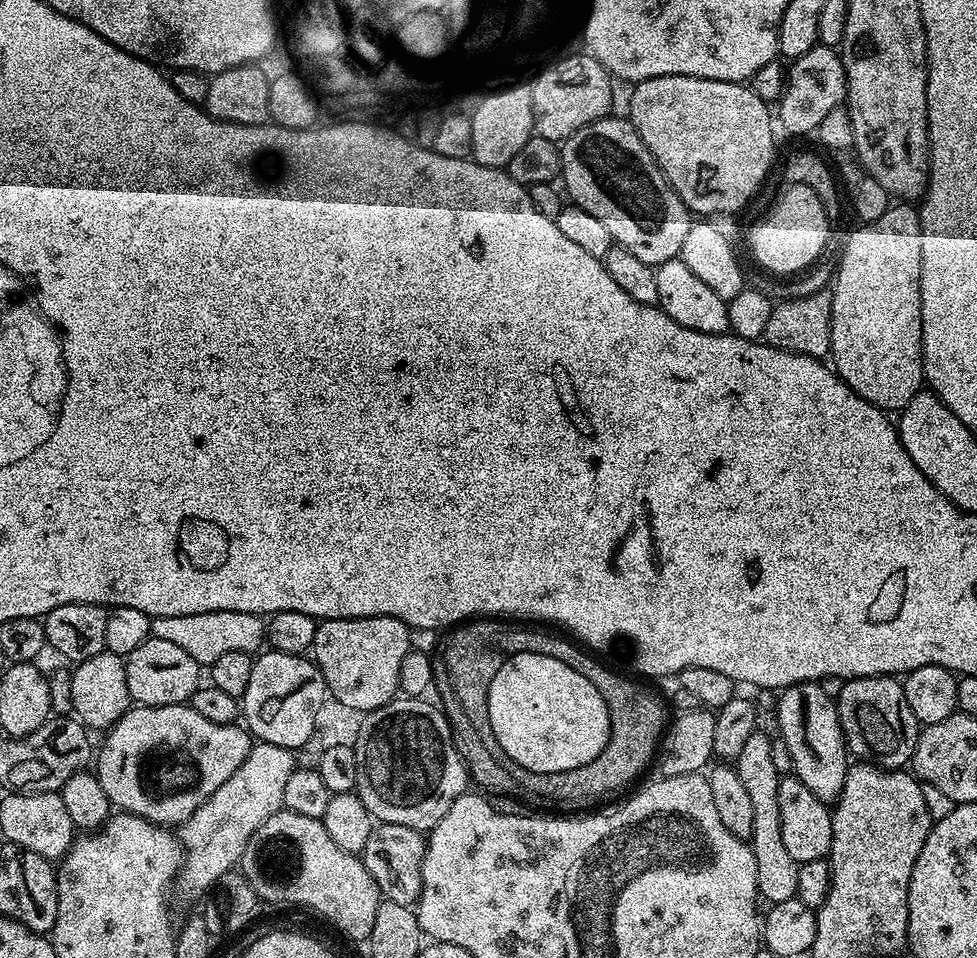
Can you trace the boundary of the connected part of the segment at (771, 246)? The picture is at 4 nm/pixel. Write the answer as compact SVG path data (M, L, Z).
M800 184L791 185L787 190L768 216L762 217L748 232L748 248L753 258L776 276L792 276L810 267L828 244L830 221L818 194Z

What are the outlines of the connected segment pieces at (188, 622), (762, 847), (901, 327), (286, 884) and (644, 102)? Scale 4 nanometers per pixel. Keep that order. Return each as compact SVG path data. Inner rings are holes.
M207 612L206 614L186 614L185 616L158 616L152 621L152 635L174 642L194 662L210 666L222 658L222 654L235 651L255 653L265 643L266 624L261 617L241 612ZM256 648L256 649L255 649Z
M763 730L752 732L746 746L742 746L742 754L738 754L734 761L734 767L754 806L750 843L756 859L756 891L761 901L768 900L769 905L774 905L796 899L800 865L794 858L790 858L790 854L786 854L786 845L782 842L782 814L778 814L778 786L782 774L774 770L774 761L770 759L771 745L770 736Z
M896 202L878 218L869 224L861 223L848 236L844 244L844 253L840 256L840 269L836 272L836 285L830 288L832 293L832 317L830 318L830 364L837 376L850 385L860 397L879 408L885 414L899 413L905 408L926 384L924 379L924 351L922 350L922 306L920 305L920 271L922 270L922 230L919 211L911 203Z
M287 810L276 812L254 830L238 868L261 901L313 908L352 940L367 941L370 930L374 930L374 917L382 899L378 886L363 859L355 852L342 850L326 834L323 820Z
M659 76L658 78L641 80L633 88L636 89L633 90L632 97L630 97L628 100L628 112L626 112L627 119L632 121L634 130L642 138L642 142L646 146L646 150L650 150L650 154L654 158L654 162L662 170L662 174L665 178L668 179L672 189L674 189L674 191L680 195L680 197L682 198L682 202L684 203L684 205L686 205L686 207L688 207L688 211L700 218L716 218L716 215L718 215L719 212L736 212L739 210L739 208L746 207L747 204L751 202L752 195L754 195L755 192L763 186L764 179L767 178L768 171L770 171L772 168L772 159L774 159L776 156L776 136L774 133L772 133L772 120L774 124L774 116L772 112L771 114L768 113L768 108L770 108L769 101L758 98L758 94L747 83L735 84L734 82L718 82L717 80L711 80L710 78L694 78L693 76Z

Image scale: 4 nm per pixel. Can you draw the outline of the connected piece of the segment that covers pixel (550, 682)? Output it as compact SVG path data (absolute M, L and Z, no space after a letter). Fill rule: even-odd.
M513 651L489 684L489 718L498 746L513 764L538 774L574 770L594 761L608 744L610 714L602 702L602 688L565 663L544 654Z

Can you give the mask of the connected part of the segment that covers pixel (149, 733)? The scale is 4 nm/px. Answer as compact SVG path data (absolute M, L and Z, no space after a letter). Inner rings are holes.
M188 704L153 708L133 706L116 725L107 729L105 736L108 737L101 748L99 745L94 760L94 774L100 780L102 790L106 790L109 805L161 826L179 826L190 819L194 810L198 810L202 802L206 802L206 798L210 798L242 762L246 762L254 743L253 737L239 723L209 722Z

